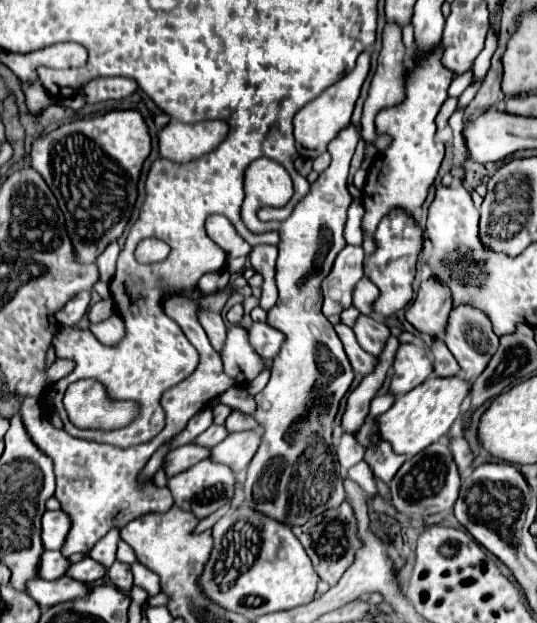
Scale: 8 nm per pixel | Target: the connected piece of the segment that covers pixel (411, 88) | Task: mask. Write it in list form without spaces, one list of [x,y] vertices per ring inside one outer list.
[[[436,49],[434,53],[430,53],[430,57],[418,61],[416,67],[408,73],[404,103],[392,109],[382,109],[376,117],[378,133],[392,135],[392,145],[382,155],[376,155],[374,163],[368,169],[368,179],[362,191],[362,205],[366,209],[366,215],[362,219],[362,249],[366,255],[374,251],[374,229],[378,227],[382,217],[398,209],[406,211],[406,215],[410,217],[416,217],[428,197],[428,189],[432,187],[444,157],[444,143],[436,139],[434,119],[442,103],[448,99],[452,77],[454,75],[440,63],[440,49]]]

